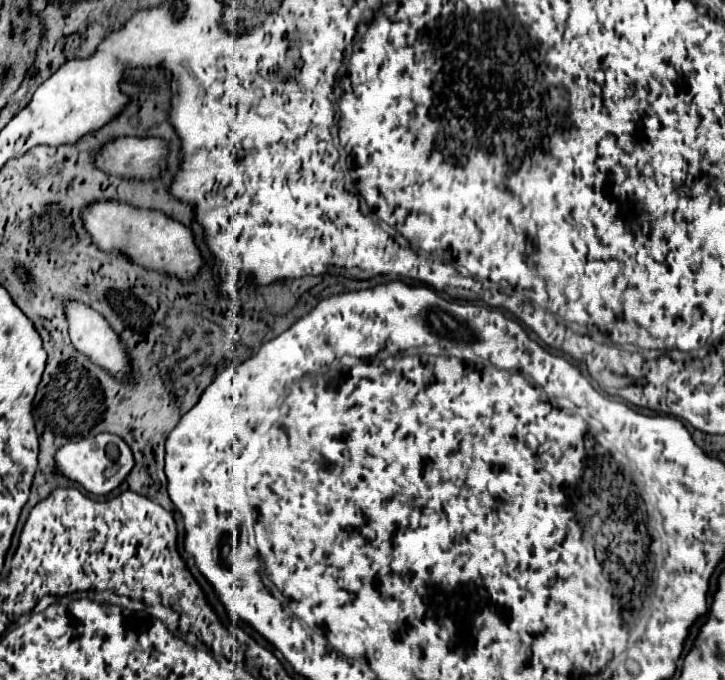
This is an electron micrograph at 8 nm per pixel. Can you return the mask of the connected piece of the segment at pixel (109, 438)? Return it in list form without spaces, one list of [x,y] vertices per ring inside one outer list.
[[[109,432],[65,444],[63,448],[57,450],[55,462],[57,462],[57,470],[61,474],[83,484],[83,488],[95,496],[109,494],[113,488],[117,488],[127,478],[127,474],[135,466],[135,458],[133,458],[133,452],[127,446],[127,442],[123,438],[119,438],[117,434],[109,434]]]

